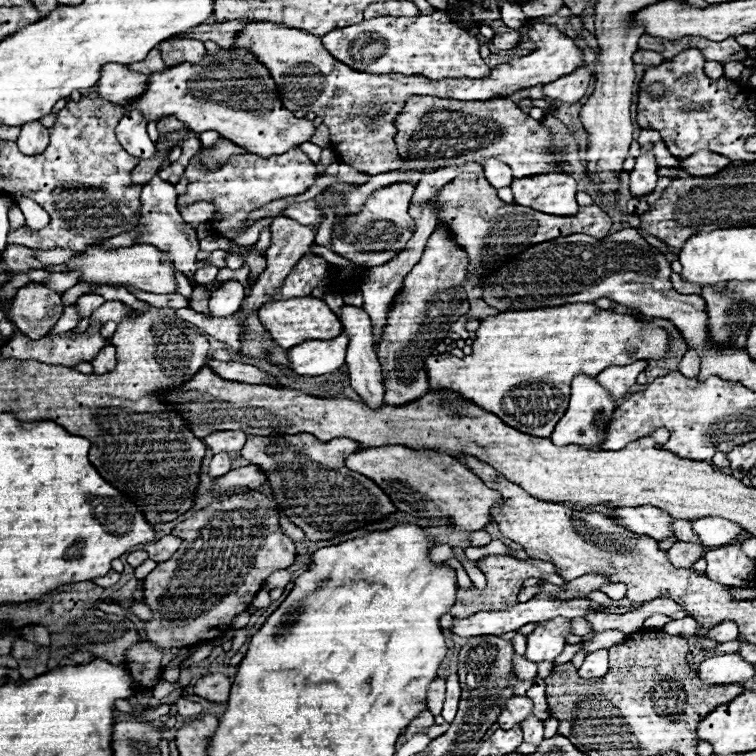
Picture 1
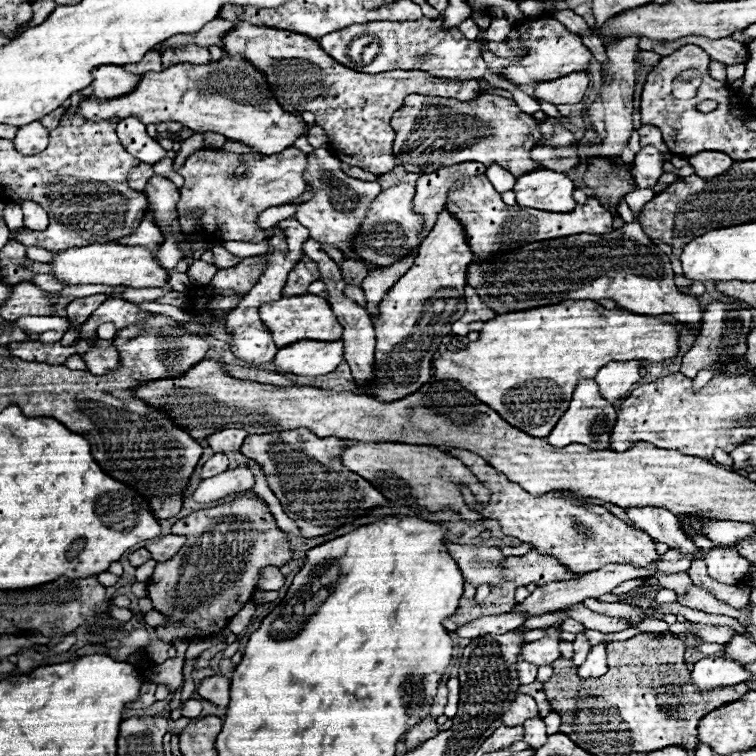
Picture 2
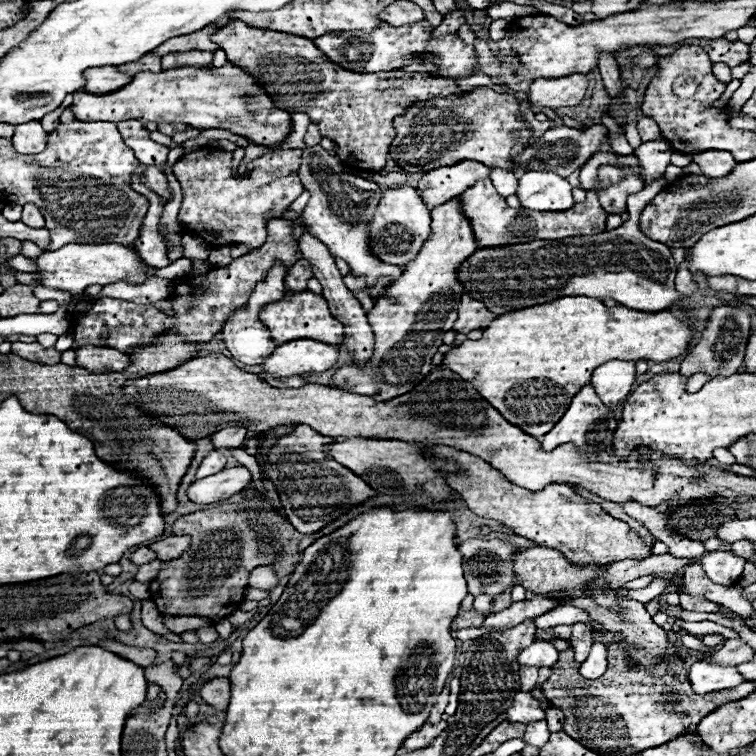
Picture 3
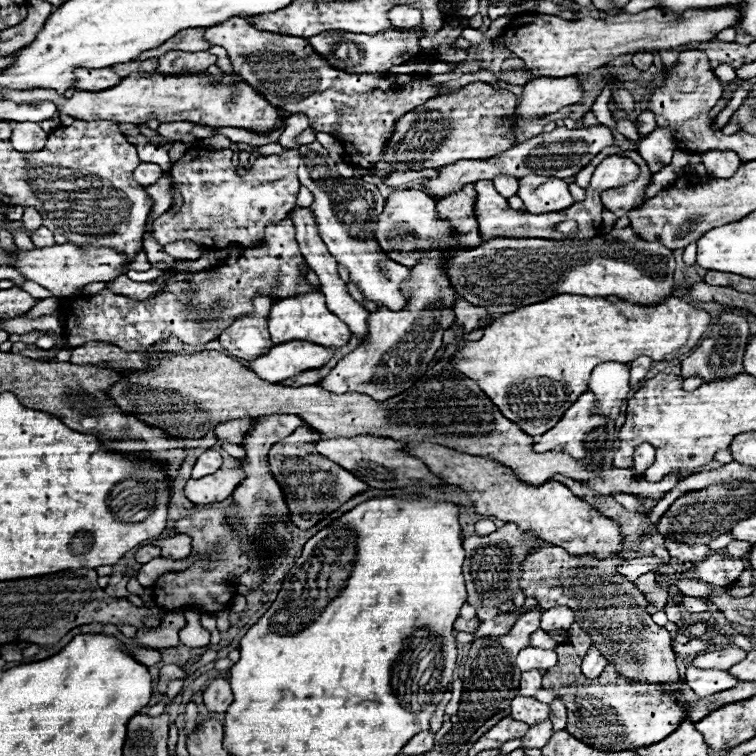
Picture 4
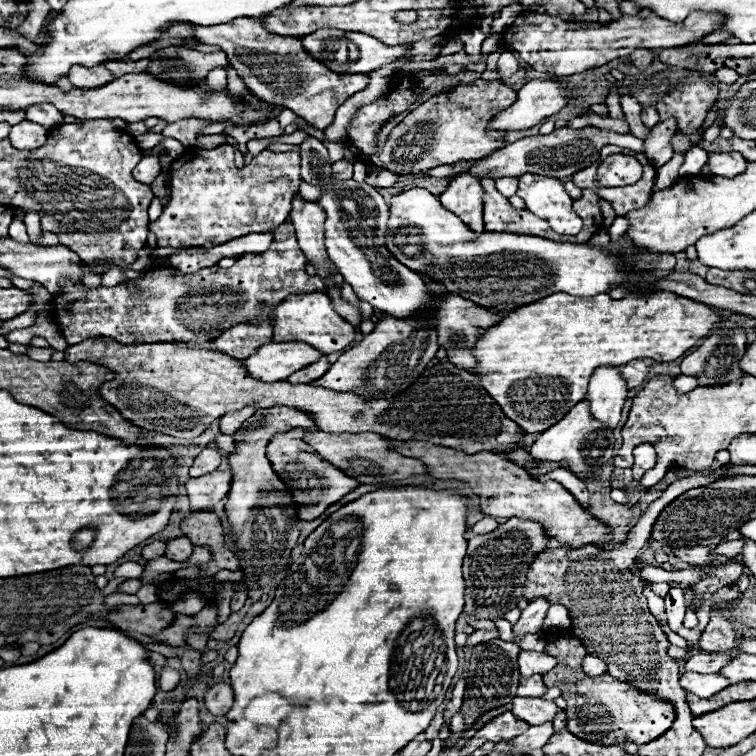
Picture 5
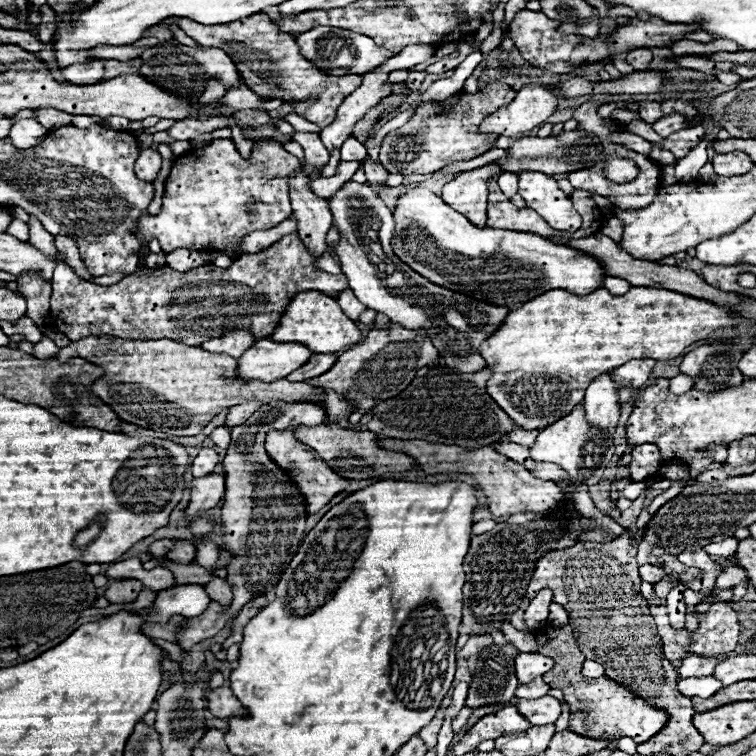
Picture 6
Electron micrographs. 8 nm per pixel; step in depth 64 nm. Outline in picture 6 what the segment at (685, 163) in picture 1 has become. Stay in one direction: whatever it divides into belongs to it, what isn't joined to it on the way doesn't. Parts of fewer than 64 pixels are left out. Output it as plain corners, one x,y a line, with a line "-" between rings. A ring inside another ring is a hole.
730,152
730,154
716,154
712,158
712,166
718,176
740,176
748,170
752,170
754,162
744,152

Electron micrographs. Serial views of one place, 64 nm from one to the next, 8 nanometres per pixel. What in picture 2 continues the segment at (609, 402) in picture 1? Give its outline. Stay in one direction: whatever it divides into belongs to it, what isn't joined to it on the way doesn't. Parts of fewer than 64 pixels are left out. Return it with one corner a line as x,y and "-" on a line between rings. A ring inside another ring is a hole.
580,380
574,396
570,400
570,406
566,410
566,414
560,418
560,422
554,426
552,434
548,434
544,440
550,446
568,446
568,442
580,442
592,450
606,450
610,448
610,432
616,424
616,412
614,406
608,404
600,392
596,382
592,380

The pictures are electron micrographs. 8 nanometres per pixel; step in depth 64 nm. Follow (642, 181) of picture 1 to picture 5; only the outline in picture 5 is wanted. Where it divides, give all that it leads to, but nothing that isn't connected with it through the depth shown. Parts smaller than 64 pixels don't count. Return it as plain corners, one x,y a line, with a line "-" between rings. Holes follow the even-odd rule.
668,118
664,122
658,122
654,128
652,128
652,134
650,138
646,138
646,156
656,168
664,165
674,155
674,151
670,148
670,136
676,134
676,120
674,118

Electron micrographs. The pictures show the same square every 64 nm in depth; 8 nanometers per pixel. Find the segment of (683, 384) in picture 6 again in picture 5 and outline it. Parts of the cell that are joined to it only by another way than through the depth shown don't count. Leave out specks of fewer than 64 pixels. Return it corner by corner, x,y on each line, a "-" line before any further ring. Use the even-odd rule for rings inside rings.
680,374
680,376
676,376
676,380
674,380
674,388
676,388
678,392
690,392
690,390
694,390
696,386
698,386
698,382
696,382
694,376
684,376
684,374

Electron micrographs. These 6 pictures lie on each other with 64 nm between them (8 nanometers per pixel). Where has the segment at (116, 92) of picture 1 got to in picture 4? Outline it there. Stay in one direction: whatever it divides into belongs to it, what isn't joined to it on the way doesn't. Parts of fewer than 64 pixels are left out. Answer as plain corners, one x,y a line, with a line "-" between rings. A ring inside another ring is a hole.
110,68
104,70
76,70
76,88
78,90
106,90
114,84
118,84
122,78
114,74

